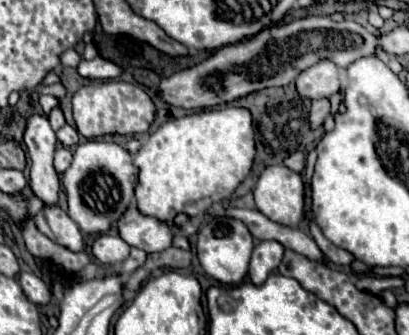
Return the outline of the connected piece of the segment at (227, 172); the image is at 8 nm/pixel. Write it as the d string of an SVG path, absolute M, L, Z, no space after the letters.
M247 108L205 110L191 116L175 118L157 128L149 140L141 146L133 162L139 166L139 182L135 188L137 206L143 214L153 218L171 218L171 214L185 212L185 206L197 200L211 198L215 194L229 196L251 171L255 158L255 134L253 118Z

